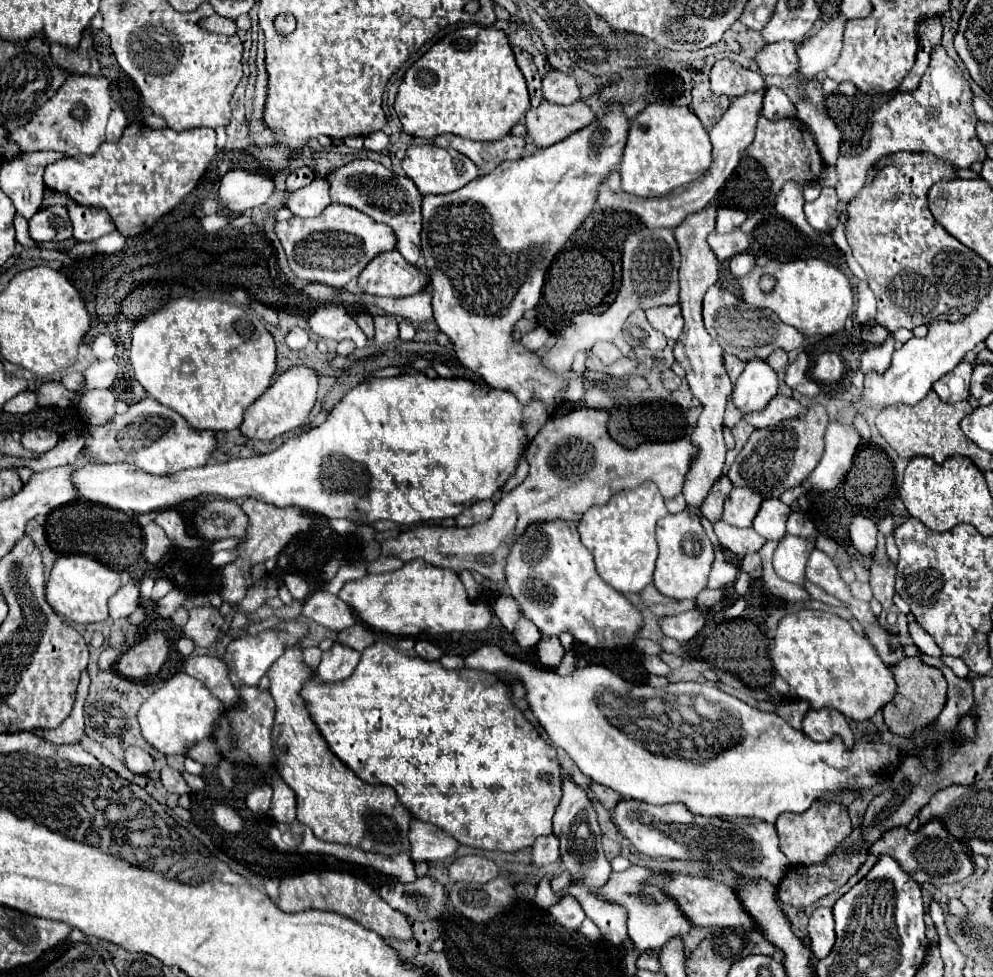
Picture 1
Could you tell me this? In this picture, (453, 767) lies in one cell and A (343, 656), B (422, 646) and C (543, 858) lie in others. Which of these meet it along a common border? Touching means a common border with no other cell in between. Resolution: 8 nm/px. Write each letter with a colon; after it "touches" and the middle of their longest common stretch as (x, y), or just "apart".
A: touches (344, 679)
B: touches (428, 659)
C: touches (539, 836)

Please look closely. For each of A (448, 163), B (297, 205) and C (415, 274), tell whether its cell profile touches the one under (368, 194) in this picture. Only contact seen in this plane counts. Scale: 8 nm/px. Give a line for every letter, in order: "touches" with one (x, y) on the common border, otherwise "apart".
A: touches (415, 184)
B: touches (328, 189)
C: touches (409, 262)

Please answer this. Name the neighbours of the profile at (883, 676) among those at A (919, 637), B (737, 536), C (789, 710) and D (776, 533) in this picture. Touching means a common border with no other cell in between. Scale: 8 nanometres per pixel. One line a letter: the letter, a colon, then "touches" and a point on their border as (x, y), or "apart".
A: apart
B: apart
C: touches (804, 700)
D: apart

